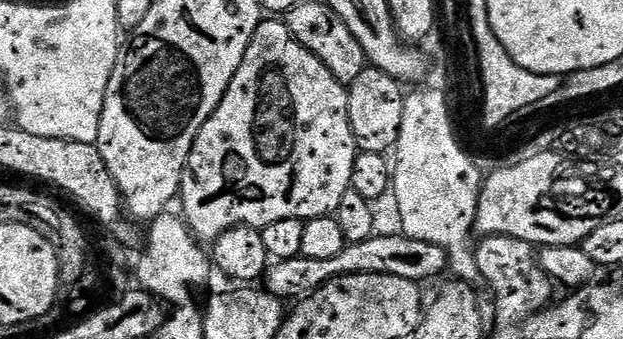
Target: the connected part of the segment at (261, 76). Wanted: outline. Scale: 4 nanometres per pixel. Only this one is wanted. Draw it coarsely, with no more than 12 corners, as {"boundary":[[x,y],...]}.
{"boundary":[[260,23],[187,158],[181,215],[331,215],[356,154],[347,87]]}

